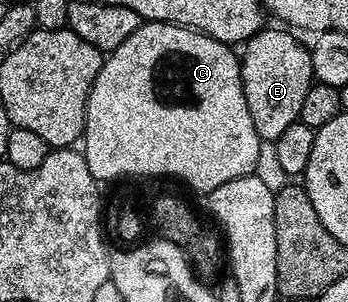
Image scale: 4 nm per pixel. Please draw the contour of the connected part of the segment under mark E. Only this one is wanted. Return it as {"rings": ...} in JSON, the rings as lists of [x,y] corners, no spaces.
{"rings":[[[263,28],[244,43],[240,61],[242,63],[242,83],[244,100],[248,100],[248,112],[252,112],[252,124],[263,142],[274,143],[288,128],[288,124],[298,121],[304,96],[316,79],[310,50],[302,47],[289,29],[269,30]]]}

